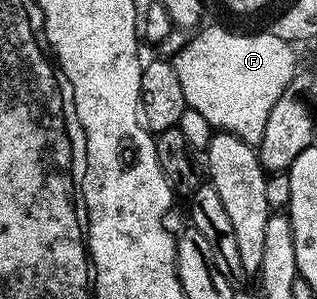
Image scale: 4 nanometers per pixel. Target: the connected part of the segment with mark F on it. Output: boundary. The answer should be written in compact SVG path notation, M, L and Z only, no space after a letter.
M204 26L193 36L196 37L171 61L182 86L185 105L198 110L198 114L202 114L202 118L210 122L213 130L233 132L235 136L242 138L242 142L259 145L262 130L266 130L266 118L270 118L274 102L278 102L282 90L286 90L298 71L296 56L292 53L293 45L272 35L268 30L258 33L257 36L243 36L240 32Z

